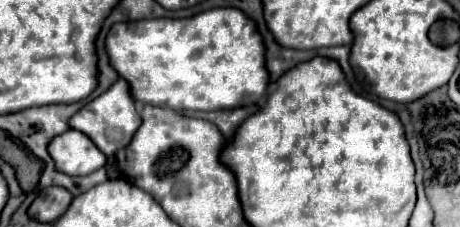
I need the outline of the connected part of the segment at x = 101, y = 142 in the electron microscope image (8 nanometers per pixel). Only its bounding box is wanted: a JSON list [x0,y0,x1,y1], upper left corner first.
[69,79,141,157]

